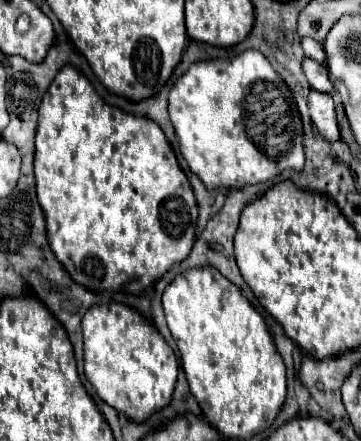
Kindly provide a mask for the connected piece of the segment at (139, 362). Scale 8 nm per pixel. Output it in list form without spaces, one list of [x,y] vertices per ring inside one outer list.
[[[112,303],[108,307],[88,309],[82,321],[82,329],[84,329],[84,375],[104,403],[114,407],[118,413],[124,413],[134,423],[148,421],[148,417],[154,411],[160,411],[172,403],[172,393],[178,379],[178,359],[152,323],[146,323],[146,319],[140,317],[134,309],[122,303]]]

